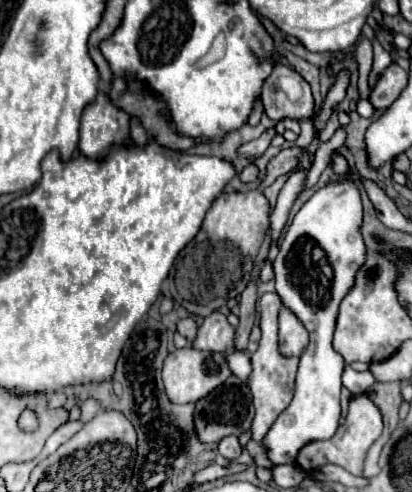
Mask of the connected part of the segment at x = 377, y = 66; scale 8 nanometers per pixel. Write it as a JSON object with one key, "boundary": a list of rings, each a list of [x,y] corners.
{"boundary":[[[377,37],[373,39],[372,45],[373,45],[374,57],[373,57],[372,69],[368,78],[368,83],[370,87],[374,86],[376,81],[375,79],[379,75],[380,71],[383,71],[393,61],[391,55],[383,49]]]}

